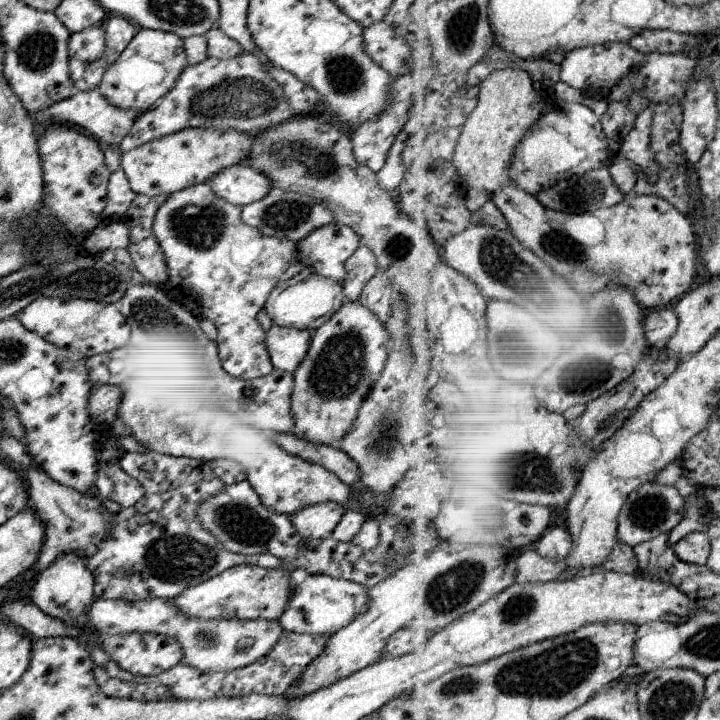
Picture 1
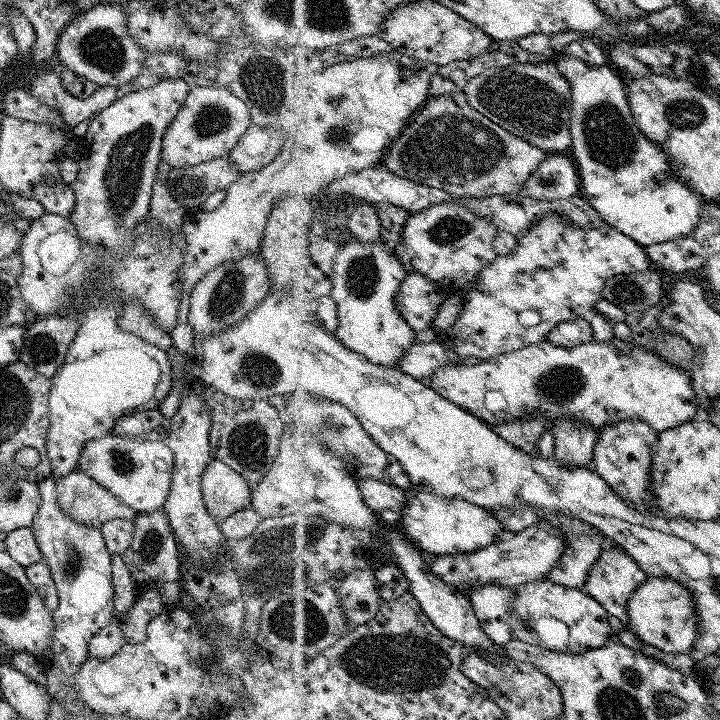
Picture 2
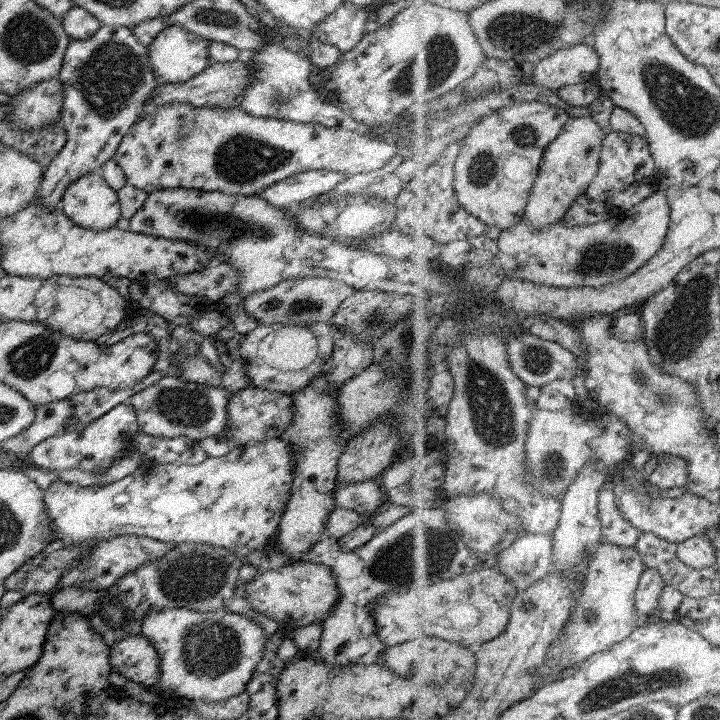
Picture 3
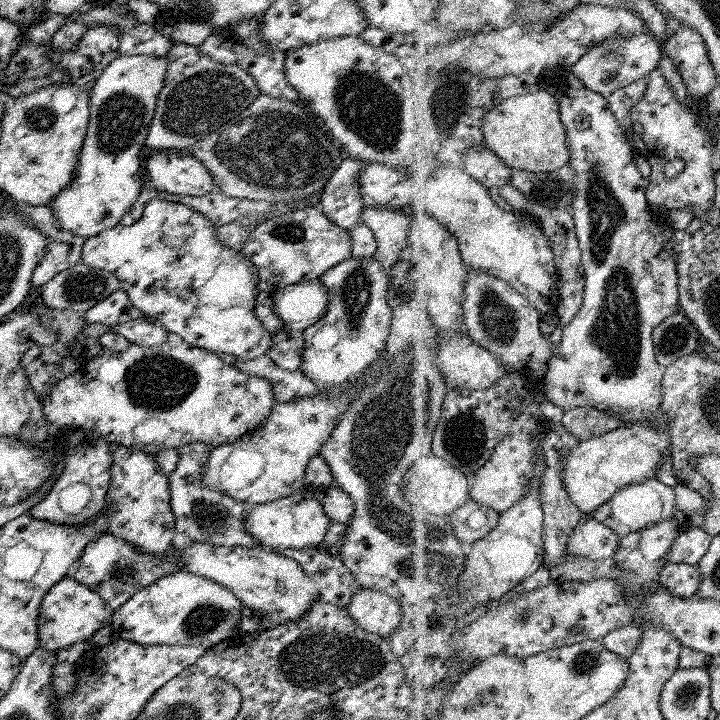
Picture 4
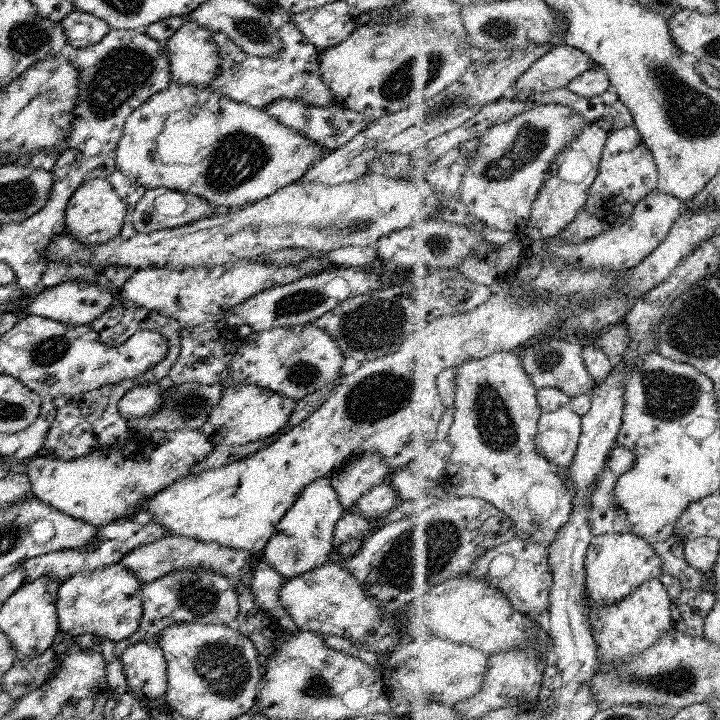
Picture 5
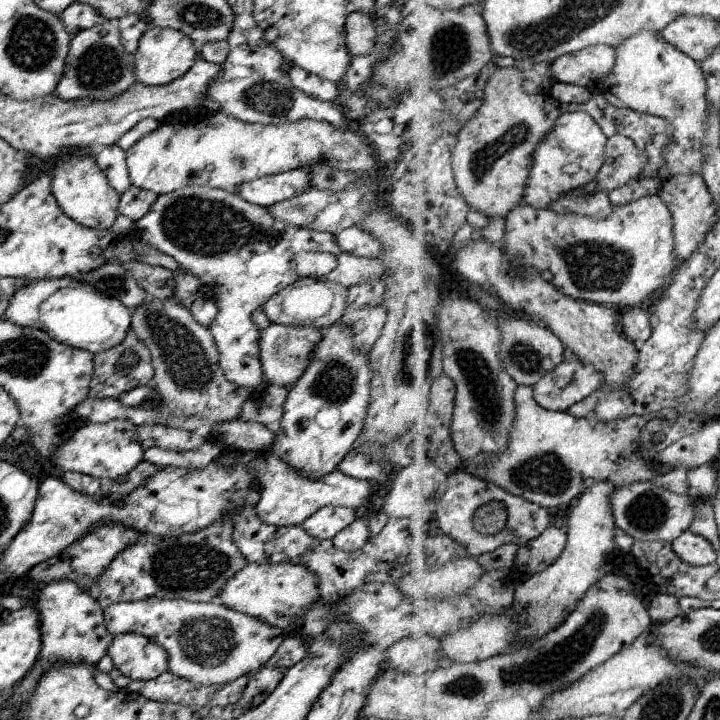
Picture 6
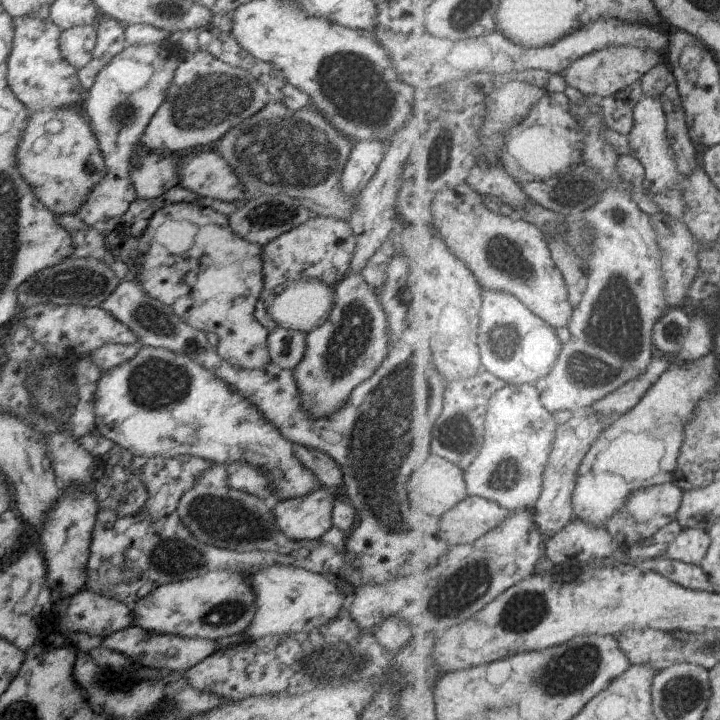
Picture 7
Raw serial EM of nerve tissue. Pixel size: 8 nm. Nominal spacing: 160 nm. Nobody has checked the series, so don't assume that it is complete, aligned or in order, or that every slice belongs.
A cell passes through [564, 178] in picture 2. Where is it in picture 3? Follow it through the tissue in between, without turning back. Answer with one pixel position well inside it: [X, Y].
[305, 186]

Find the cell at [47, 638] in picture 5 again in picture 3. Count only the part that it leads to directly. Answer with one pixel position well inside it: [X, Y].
[14, 637]

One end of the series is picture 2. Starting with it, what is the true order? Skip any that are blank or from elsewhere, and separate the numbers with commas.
2, 4, 7, 1, 6, 3, 5

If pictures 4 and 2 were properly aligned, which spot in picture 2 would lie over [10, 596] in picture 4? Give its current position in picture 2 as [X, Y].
[709, 596]

